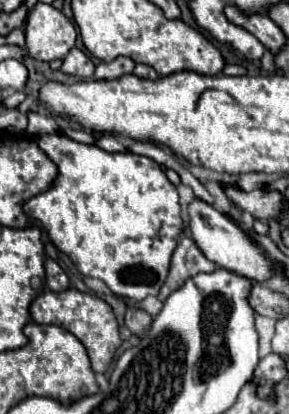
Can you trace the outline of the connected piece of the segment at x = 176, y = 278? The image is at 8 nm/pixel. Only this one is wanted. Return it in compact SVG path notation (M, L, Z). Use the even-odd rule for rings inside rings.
M181 232L179 236L179 242L177 242L177 248L173 252L173 258L171 258L171 270L169 270L169 276L159 292L159 300L163 302L173 290L177 290L187 278L199 274L199 272L215 272L217 270L217 264L213 264L211 260L207 260L203 256L203 252L199 250L199 246L195 244L195 240L187 234L187 232Z

